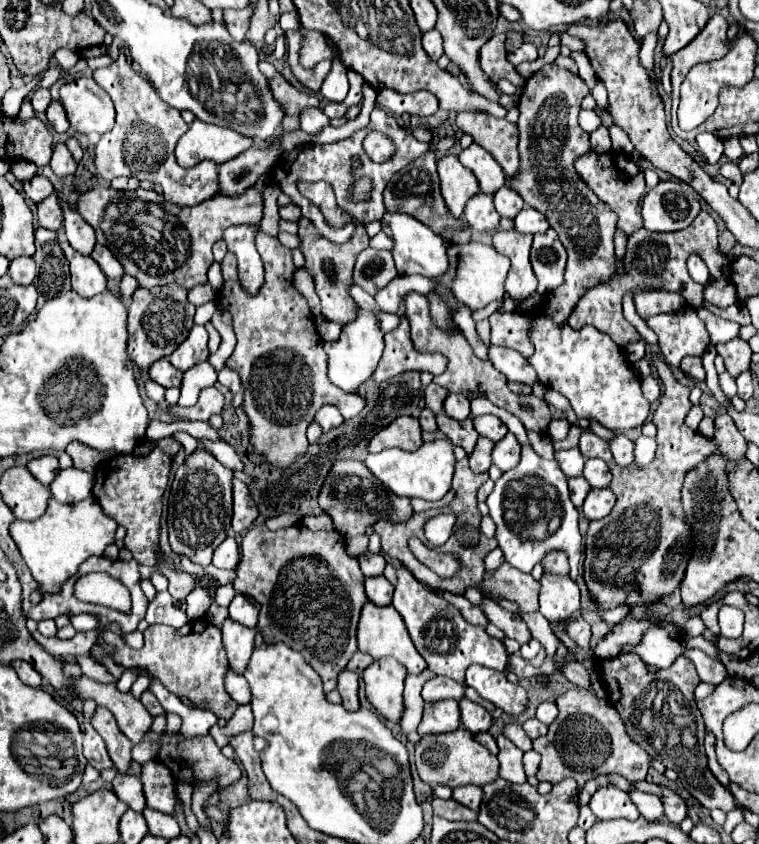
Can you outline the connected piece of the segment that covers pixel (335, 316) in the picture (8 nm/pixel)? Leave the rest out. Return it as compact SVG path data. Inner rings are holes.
M301 218L297 236L301 240L299 248L305 256L305 270L313 276L315 286L317 286L317 294L321 298L321 314L329 322L351 324L357 318L357 310L359 310L355 300L349 296L349 288L353 286L353 264L355 264L357 254L369 246L369 236L365 234L363 226L357 226L357 230L349 242L333 244L327 238L323 238L307 218Z

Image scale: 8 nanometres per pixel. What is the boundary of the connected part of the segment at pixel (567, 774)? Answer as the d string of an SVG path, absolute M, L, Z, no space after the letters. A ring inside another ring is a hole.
M569 690L557 698L557 708L559 716L549 726L549 732L533 740L533 748L541 754L537 780L557 784L563 778L573 778L577 782L577 790L581 790L587 780L601 774L621 774L629 782L645 780L651 758L627 736L623 720L607 698Z

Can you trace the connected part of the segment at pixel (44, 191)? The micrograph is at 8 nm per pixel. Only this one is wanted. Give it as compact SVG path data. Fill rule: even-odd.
M37 174L33 180L27 180L23 184L23 188L25 188L27 198L31 198L31 202L35 202L35 204L41 202L41 200L45 200L49 194L55 192L53 184L45 176L41 176L41 174Z

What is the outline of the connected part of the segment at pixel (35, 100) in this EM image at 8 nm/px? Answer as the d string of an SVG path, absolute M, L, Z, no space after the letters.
M37 90L37 92L33 94L33 98L31 98L31 106L33 106L33 110L35 110L37 114L45 112L45 108L49 106L49 102L51 102L49 90Z

